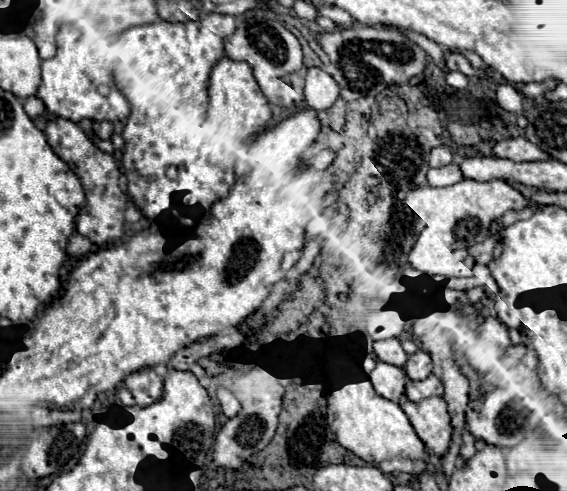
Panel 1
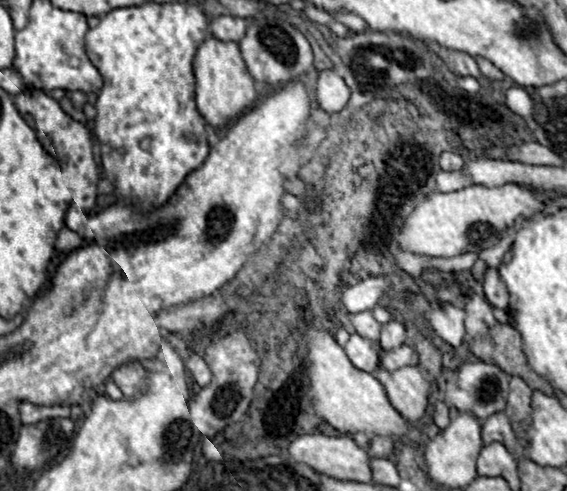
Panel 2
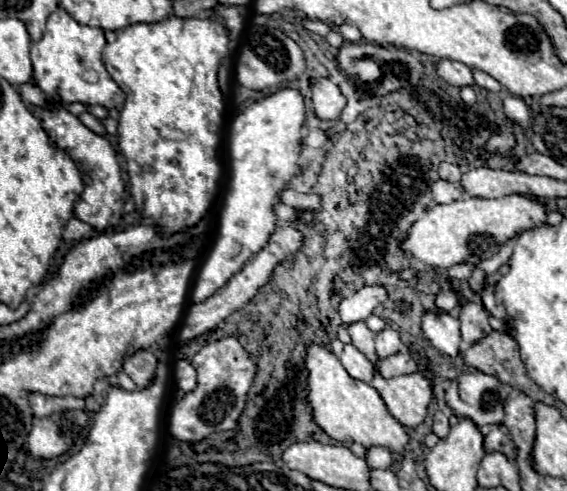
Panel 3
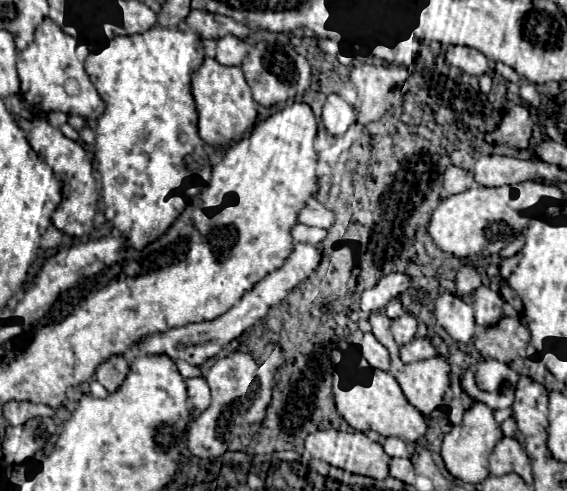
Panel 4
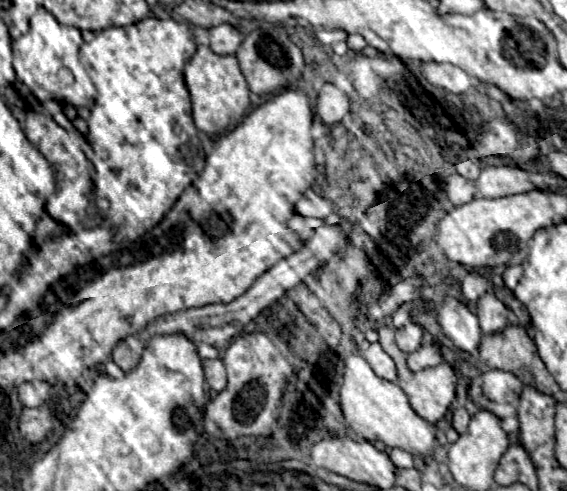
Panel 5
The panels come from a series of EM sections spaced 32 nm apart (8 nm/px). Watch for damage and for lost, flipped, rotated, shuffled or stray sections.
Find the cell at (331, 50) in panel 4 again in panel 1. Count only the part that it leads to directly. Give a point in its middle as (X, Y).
(306, 10)

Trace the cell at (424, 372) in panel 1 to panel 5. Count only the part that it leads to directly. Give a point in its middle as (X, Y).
(409, 338)

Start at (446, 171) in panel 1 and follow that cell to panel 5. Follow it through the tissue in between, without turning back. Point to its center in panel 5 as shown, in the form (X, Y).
(461, 191)

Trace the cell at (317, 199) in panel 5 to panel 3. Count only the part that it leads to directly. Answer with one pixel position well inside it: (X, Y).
(297, 200)

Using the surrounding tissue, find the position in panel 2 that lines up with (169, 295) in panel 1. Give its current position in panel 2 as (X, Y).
(143, 267)

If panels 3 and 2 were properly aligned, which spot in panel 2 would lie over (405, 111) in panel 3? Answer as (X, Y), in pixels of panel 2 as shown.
(408, 102)

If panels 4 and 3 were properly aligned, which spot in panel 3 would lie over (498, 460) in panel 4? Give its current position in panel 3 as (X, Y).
(485, 472)

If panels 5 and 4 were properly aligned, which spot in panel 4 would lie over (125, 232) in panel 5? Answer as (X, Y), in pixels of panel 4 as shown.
(130, 242)

